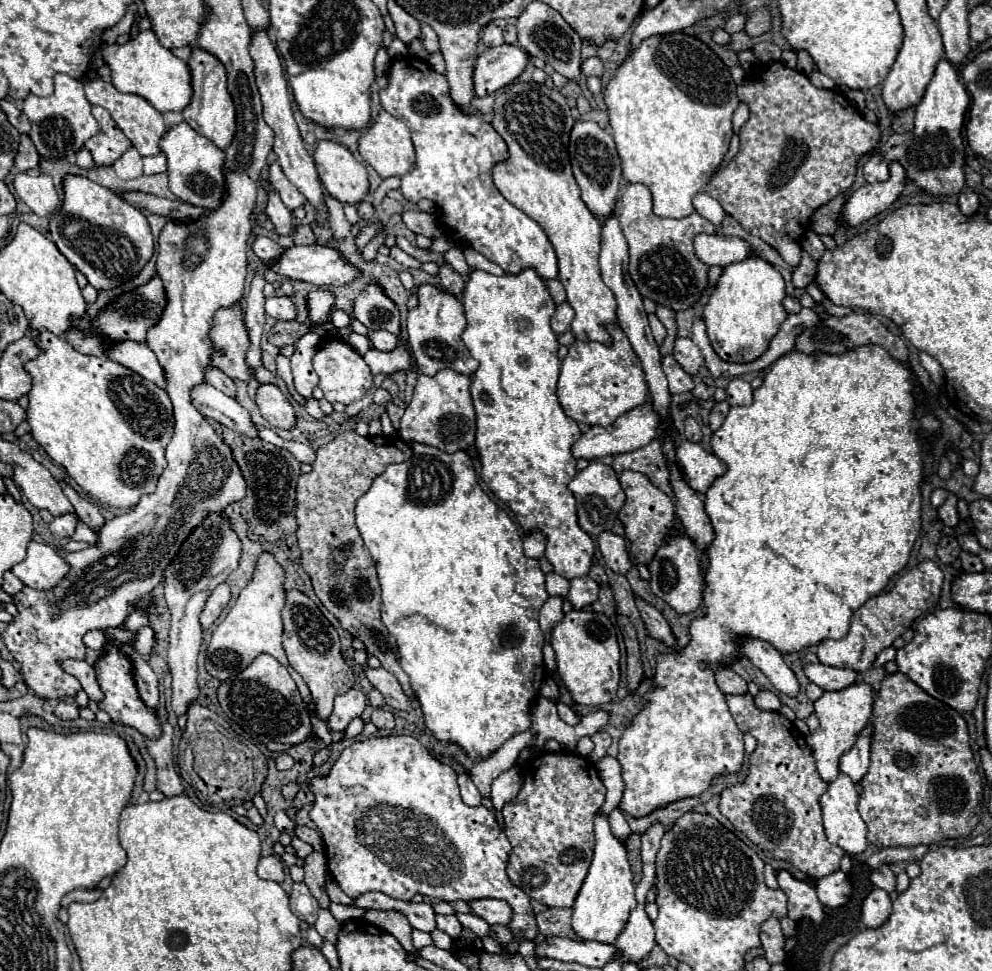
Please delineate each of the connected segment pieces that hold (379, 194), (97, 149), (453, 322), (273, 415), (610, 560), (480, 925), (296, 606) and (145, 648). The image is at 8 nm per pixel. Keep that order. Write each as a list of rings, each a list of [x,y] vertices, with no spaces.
[[[390,177],[384,179],[382,183],[379,185],[377,190],[373,193],[373,201],[374,207],[378,207],[378,203],[381,203],[385,195],[391,189],[399,189],[400,188],[400,178],[399,177]]]
[[[92,107],[92,115],[100,123],[100,131],[90,137],[84,147],[92,153],[96,165],[112,165],[132,143],[104,107]]]
[[[432,283],[420,285],[416,295],[418,295],[418,307],[414,307],[408,313],[406,331],[408,331],[410,351],[416,359],[420,373],[432,377],[440,369],[454,369],[458,373],[472,375],[478,369],[478,361],[470,355],[464,341],[460,339],[460,335],[466,327],[466,317],[464,317],[464,309],[462,309],[460,299],[456,295],[432,285]]]
[[[262,383],[256,391],[256,403],[260,407],[262,417],[280,429],[290,429],[296,423],[294,409],[290,401],[282,395],[282,391],[272,383]]]
[[[602,533],[598,537],[598,547],[600,547],[600,553],[602,553],[602,559],[604,563],[614,571],[614,573],[620,573],[620,575],[626,575],[630,569],[632,569],[632,561],[628,557],[628,551],[626,551],[626,543],[622,537],[614,535],[614,533]]]
[[[456,915],[456,917],[464,927],[470,927],[478,937],[486,937],[490,933],[490,925],[476,915]]]
[[[296,589],[286,593],[286,607],[282,609],[282,619],[284,619],[282,643],[288,655],[288,663],[302,675],[302,679],[310,689],[314,701],[314,715],[322,721],[328,721],[332,715],[334,697],[348,693],[354,687],[354,673],[350,671],[340,653],[338,631],[322,615],[316,603]]]
[[[142,627],[136,635],[134,647],[142,657],[150,657],[154,653],[154,645],[156,645],[156,635],[152,627]]]

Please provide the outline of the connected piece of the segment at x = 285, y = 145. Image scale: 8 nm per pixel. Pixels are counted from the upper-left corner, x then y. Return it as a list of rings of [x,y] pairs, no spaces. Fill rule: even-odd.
[[[258,29],[252,35],[250,41],[250,55],[254,59],[254,75],[256,75],[256,85],[262,97],[262,107],[264,107],[264,121],[266,125],[274,131],[274,153],[278,155],[278,163],[284,169],[286,177],[306,195],[308,203],[312,203],[318,209],[318,221],[324,221],[328,217],[328,211],[324,207],[324,195],[322,195],[322,185],[318,181],[318,173],[314,167],[314,159],[310,153],[304,149],[304,141],[300,137],[298,125],[292,115],[292,103],[290,103],[290,93],[288,93],[288,83],[284,77],[284,69],[280,63],[280,57],[276,53],[274,43],[270,41],[270,35],[266,29]]]

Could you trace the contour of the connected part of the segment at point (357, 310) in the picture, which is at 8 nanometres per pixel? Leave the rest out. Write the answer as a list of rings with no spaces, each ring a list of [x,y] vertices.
[[[370,283],[354,301],[354,317],[362,321],[370,331],[386,329],[394,333],[398,339],[400,335],[400,313],[396,303],[384,293],[378,283]]]

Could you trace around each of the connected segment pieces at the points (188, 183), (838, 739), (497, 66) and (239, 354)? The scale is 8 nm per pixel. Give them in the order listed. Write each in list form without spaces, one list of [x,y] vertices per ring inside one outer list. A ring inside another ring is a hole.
[[[180,123],[168,129],[168,133],[160,141],[160,149],[168,157],[170,191],[180,201],[212,211],[222,205],[222,197],[226,193],[226,177],[224,177],[226,153],[220,147],[216,147],[210,139],[198,135],[188,123]]]
[[[854,683],[840,691],[824,691],[824,695],[814,701],[814,713],[820,719],[820,727],[818,731],[806,737],[806,743],[810,745],[818,773],[826,783],[836,779],[836,775],[840,773],[838,761],[842,753],[852,749],[860,731],[868,725],[868,719],[872,715],[872,703],[874,703],[874,693],[868,683]]]
[[[500,45],[486,49],[474,65],[474,93],[486,97],[500,87],[512,83],[526,67],[528,57],[524,49],[514,45]]]
[[[234,305],[232,309],[220,309],[216,313],[216,325],[212,329],[212,341],[216,345],[216,353],[214,353],[214,359],[212,363],[224,371],[228,377],[232,377],[234,381],[246,381],[246,349],[248,349],[248,343],[246,343],[246,327],[242,323],[242,309],[240,305]]]

